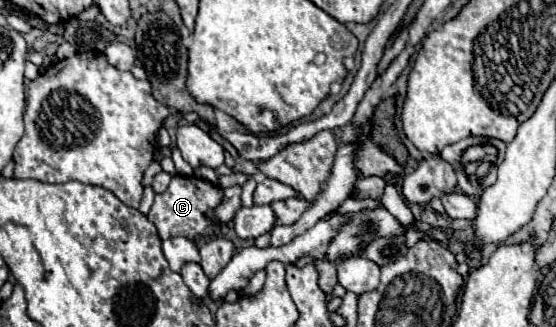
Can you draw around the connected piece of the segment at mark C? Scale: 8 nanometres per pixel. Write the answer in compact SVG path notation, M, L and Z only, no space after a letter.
M173 175L167 191L155 195L155 203L153 203L151 211L147 213L147 217L157 227L161 239L169 239L169 237L177 237L177 235L187 237L187 239L193 239L195 235L213 237L219 227L213 225L205 217L205 213L209 209L217 207L221 203L221 199L223 199L223 191L217 185L211 185L205 179L197 179L197 177Z

